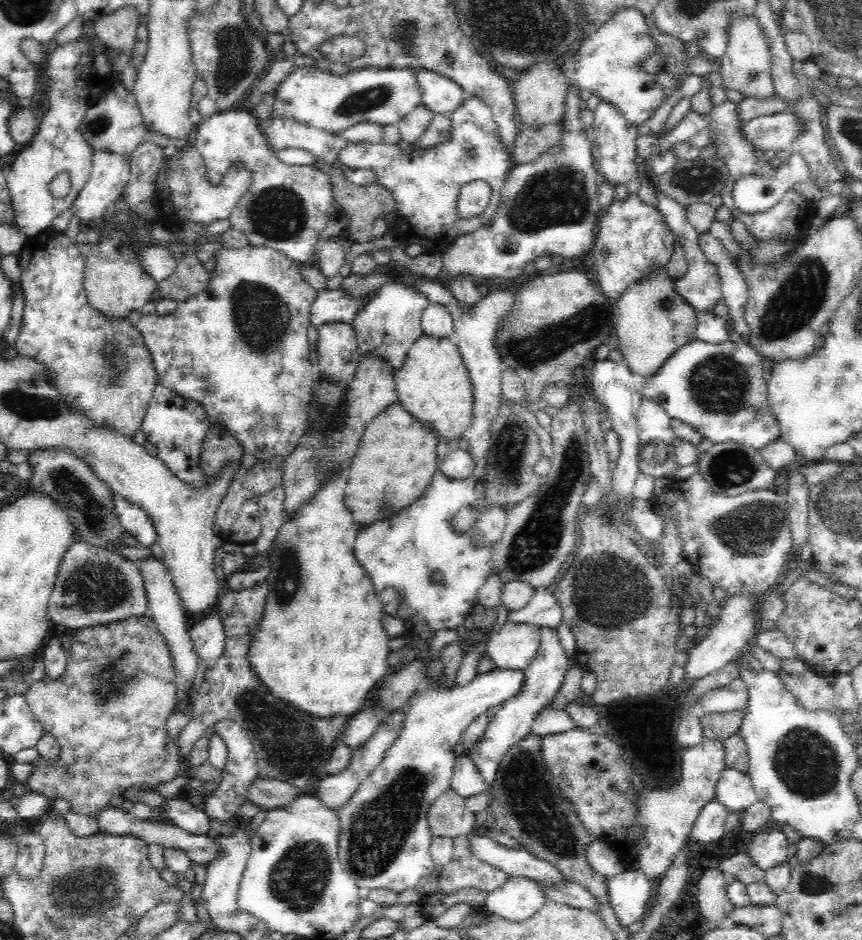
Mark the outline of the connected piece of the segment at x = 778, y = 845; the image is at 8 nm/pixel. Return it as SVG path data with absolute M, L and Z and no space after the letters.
M770 830L770 832L758 832L750 844L748 844L748 854L752 862L762 868L770 870L776 868L784 862L788 862L788 838L780 830Z

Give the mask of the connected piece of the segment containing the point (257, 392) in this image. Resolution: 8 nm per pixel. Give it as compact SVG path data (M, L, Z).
M216 240L214 242L214 272L210 274L208 286L194 298L188 298L186 302L180 302L176 306L176 310L168 316L160 316L160 314L148 314L142 316L136 324L136 328L140 330L144 344L148 346L150 354L152 354L152 362L156 366L156 374L158 374L158 386L166 386L170 390L174 390L178 396L188 398L198 402L210 420L210 428L212 426L220 426L230 430L236 440L240 440L244 454L254 456L258 462L262 460L272 460L272 458L288 458L296 446L300 444L300 438L306 434L306 408L308 402L312 400L312 390L314 390L314 378L312 378L312 366L310 366L310 346L308 346L308 326L312 324L310 316L312 316L312 304L318 298L318 290L312 288L300 274L300 264L296 264L294 260L290 260L286 254L268 248L268 246L244 246L244 248L230 248L224 242Z

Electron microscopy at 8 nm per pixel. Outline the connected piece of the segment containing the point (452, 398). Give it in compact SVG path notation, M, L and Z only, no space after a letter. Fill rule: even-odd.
M422 334L412 348L404 364L396 370L396 392L398 402L412 414L416 420L430 424L440 438L448 436L452 446L464 444L462 434L472 422L474 410L474 384L468 376L468 368L462 360L460 346L454 338L436 338Z

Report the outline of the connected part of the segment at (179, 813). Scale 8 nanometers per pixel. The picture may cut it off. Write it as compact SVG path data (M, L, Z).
M178 796L166 798L162 816L170 818L176 826L184 828L186 832L190 832L194 836L206 836L206 832L210 830L210 826L208 826L210 816L204 812L204 808L196 800L188 802Z

